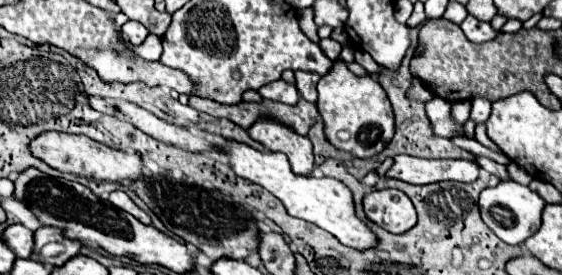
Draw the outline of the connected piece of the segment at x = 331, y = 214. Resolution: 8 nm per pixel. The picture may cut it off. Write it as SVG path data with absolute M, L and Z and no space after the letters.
M225 141L223 149L231 161L233 171L239 177L243 177L251 183L257 183L263 189L267 189L271 195L275 195L285 205L285 209L291 217L297 217L297 219L315 223L317 227L323 227L333 237L337 237L343 245L353 247L357 251L367 251L367 249L377 247L377 243L379 243L377 235L357 217L355 205L353 205L353 195L341 181L331 179L331 177L317 179L317 177L295 175L283 153L255 151L249 145L235 143L235 141Z

